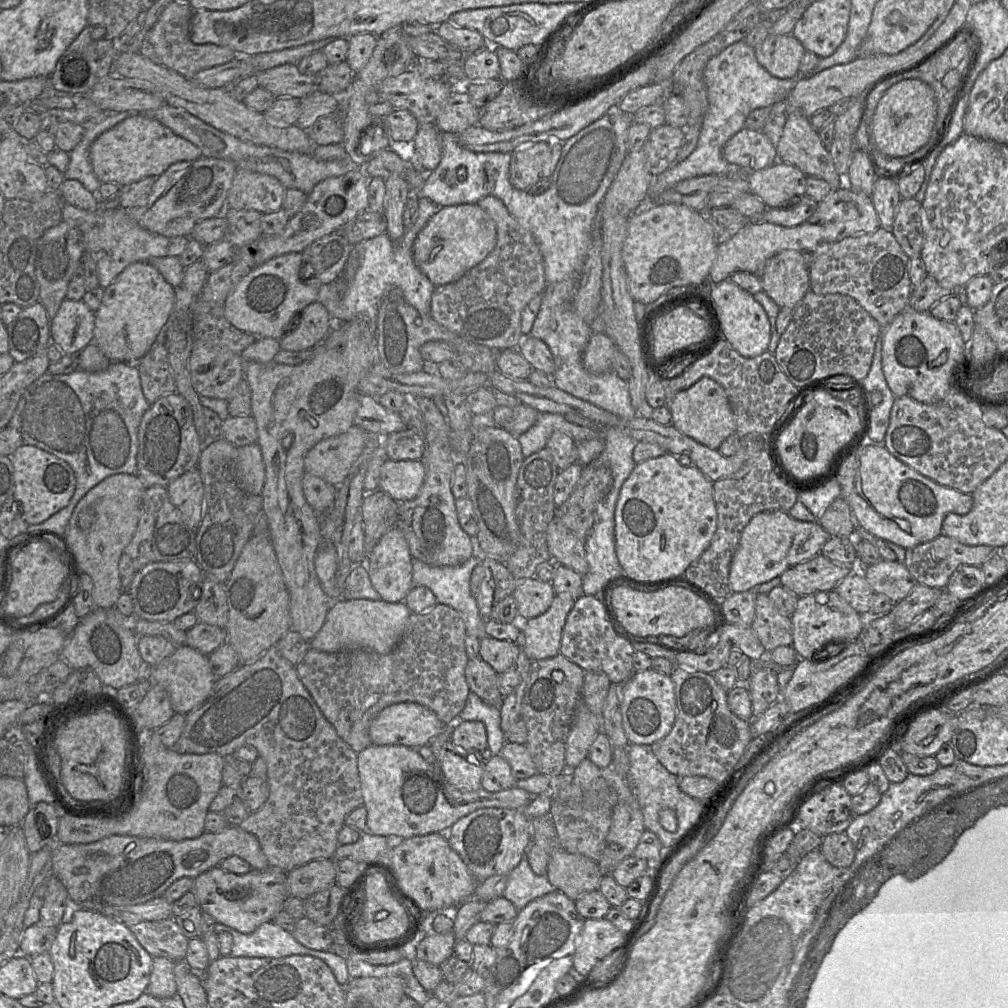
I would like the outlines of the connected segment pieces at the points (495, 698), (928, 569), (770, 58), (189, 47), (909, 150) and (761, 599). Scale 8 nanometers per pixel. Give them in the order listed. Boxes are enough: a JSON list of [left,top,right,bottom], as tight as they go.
[[465,658,503,708],[903,535,996,589],[754,34,806,79],[139,2,236,79],[871,79,936,159],[751,594,792,652]]

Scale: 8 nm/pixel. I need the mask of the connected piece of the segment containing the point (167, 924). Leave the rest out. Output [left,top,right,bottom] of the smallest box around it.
[128,918,189,962]

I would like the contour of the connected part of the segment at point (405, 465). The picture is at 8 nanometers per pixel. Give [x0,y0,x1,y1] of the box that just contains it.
[379,460,425,503]

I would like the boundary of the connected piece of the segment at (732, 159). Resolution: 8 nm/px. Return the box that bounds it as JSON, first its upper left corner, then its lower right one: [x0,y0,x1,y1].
[722,127,778,176]

